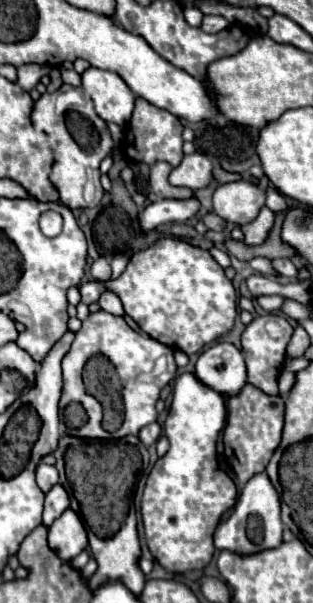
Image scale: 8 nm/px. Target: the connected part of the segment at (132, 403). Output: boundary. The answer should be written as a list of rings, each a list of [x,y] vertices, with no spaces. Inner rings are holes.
[[[98,311],[98,313],[90,313],[88,319],[82,321],[82,329],[76,333],[74,343],[70,347],[70,351],[64,355],[62,359],[62,375],[63,375],[63,388],[59,402],[60,410],[71,402],[81,403],[88,415],[87,425],[76,430],[66,430],[64,434],[74,436],[79,439],[94,439],[100,441],[110,441],[126,437],[126,435],[138,435],[138,431],[156,421],[158,413],[156,413],[156,401],[160,397],[160,391],[166,383],[170,383],[176,375],[176,363],[174,363],[174,349],[170,349],[164,343],[158,343],[156,339],[150,339],[138,331],[134,331],[124,317],[116,317],[112,313],[106,311]],[[102,353],[108,355],[108,359],[116,365],[116,371],[124,383],[122,389],[122,399],[124,399],[124,409],[126,409],[126,417],[122,427],[116,431],[116,435],[112,435],[105,431],[101,425],[103,410],[101,404],[95,397],[89,395],[84,390],[82,369],[88,361],[88,357]],[[166,355],[166,367],[156,369],[160,357]]]

